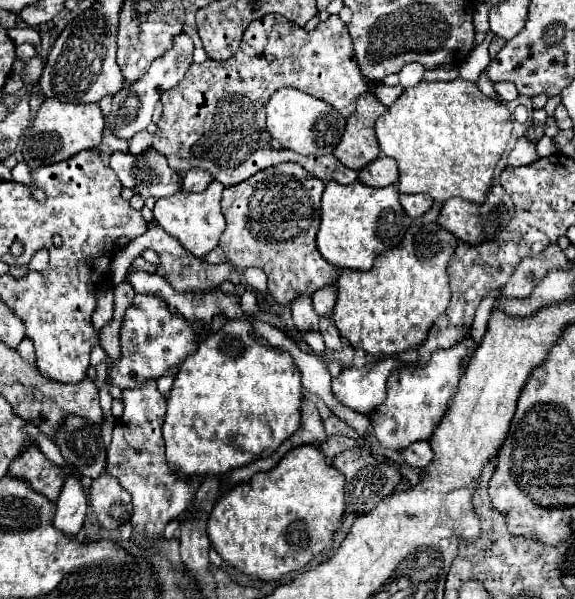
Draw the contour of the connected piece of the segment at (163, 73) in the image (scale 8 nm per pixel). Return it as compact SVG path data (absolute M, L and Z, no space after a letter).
M178 33L178 37L174 37L172 47L162 53L162 57L154 59L154 63L150 65L148 73L132 83L130 89L122 89L118 95L114 95L114 103L112 103L112 111L106 117L106 127L114 131L114 135L122 141L130 141L130 137L134 137L134 133L144 131L150 123L152 123L152 111L156 107L156 103L160 101L160 95L164 91L168 91L170 87L178 85L184 77L184 73L188 71L188 67L192 65L192 53L194 53L194 43L190 39L188 33Z

